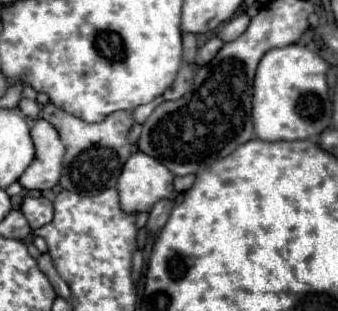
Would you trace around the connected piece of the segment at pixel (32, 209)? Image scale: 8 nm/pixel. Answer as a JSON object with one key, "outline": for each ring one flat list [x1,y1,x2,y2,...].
{"outline":[[44,196,24,198,20,210,22,210,22,214,26,216,26,220,28,220,28,224,32,228,40,228,40,226,48,224,52,220,52,214,54,214,52,202,48,198,44,198]]}

